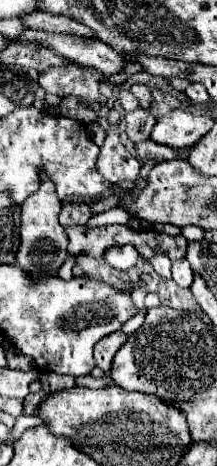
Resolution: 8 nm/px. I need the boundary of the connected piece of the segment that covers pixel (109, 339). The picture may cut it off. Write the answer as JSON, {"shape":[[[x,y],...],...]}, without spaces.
{"shape":[[[114,331],[114,335],[106,335],[106,339],[100,339],[94,347],[94,359],[96,359],[96,365],[102,369],[102,371],[110,371],[110,365],[112,365],[112,359],[118,351],[118,347],[122,347],[122,343],[126,341],[126,333],[124,331]]]}

